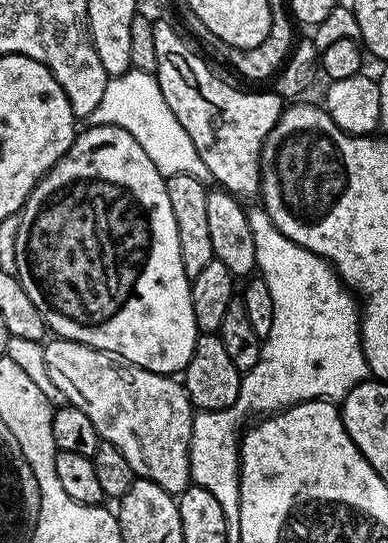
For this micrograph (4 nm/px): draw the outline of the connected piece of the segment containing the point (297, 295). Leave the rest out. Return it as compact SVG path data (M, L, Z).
M263 208L248 210L250 232L254 232L254 252L256 270L263 278L266 288L270 288L270 297L274 299L274 324L270 324L270 336L263 339L258 364L250 368L248 374L240 379L240 391L234 409L196 410L192 416L190 428L190 472L192 482L204 486L229 512L238 506L238 477L240 474L240 447L238 430L236 434L236 413L268 416L273 412L296 406L299 402L317 400L342 400L359 382L369 377L364 349L360 343L360 315L358 302L347 286L341 282L336 271L329 266L325 258L294 244L270 220Z

